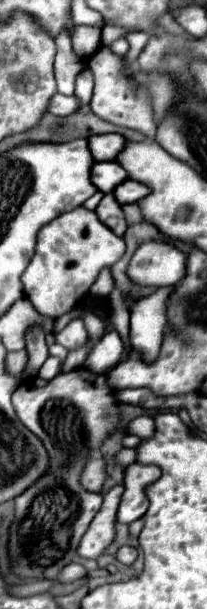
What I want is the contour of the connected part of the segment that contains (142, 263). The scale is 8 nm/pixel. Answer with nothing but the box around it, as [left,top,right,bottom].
[126,241,186,287]

